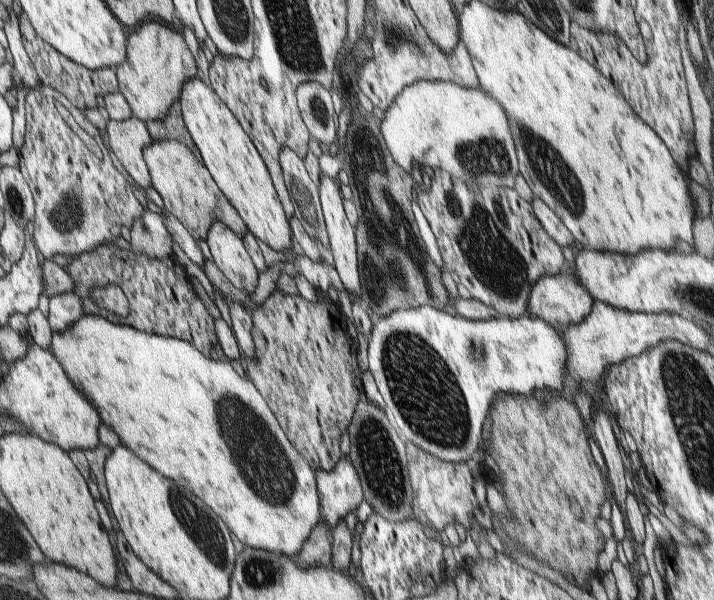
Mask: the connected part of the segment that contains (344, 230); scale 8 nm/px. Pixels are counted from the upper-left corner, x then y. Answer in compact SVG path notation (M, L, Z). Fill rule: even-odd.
M322 173L322 176L320 176L320 186L318 186L317 190L319 191L325 226L329 236L328 248L332 251L334 258L334 267L338 271L348 294L360 296L361 283L358 272L358 254L356 253L356 236L354 235L355 228L350 224L346 213L344 213L344 206L342 205L343 196L340 194L338 181L332 180L325 173Z

